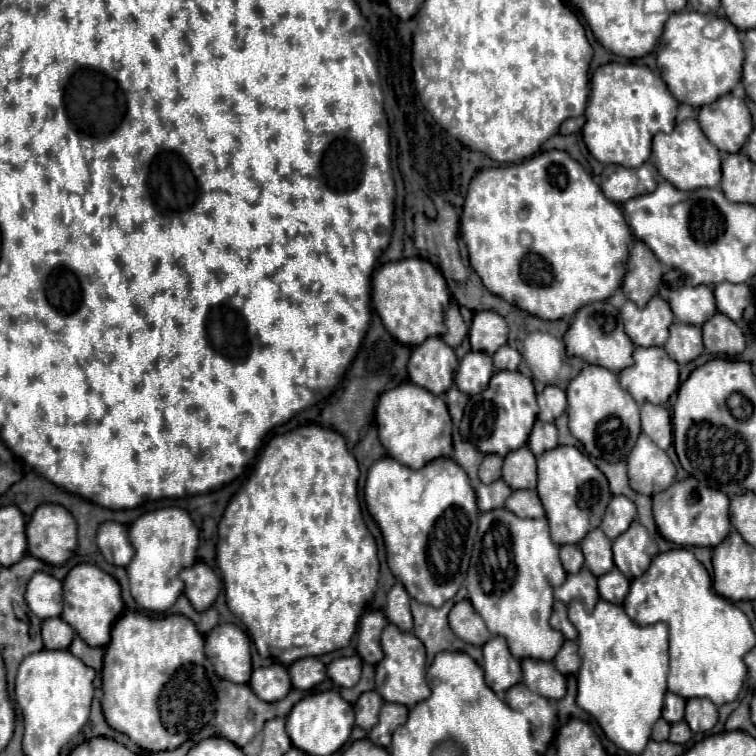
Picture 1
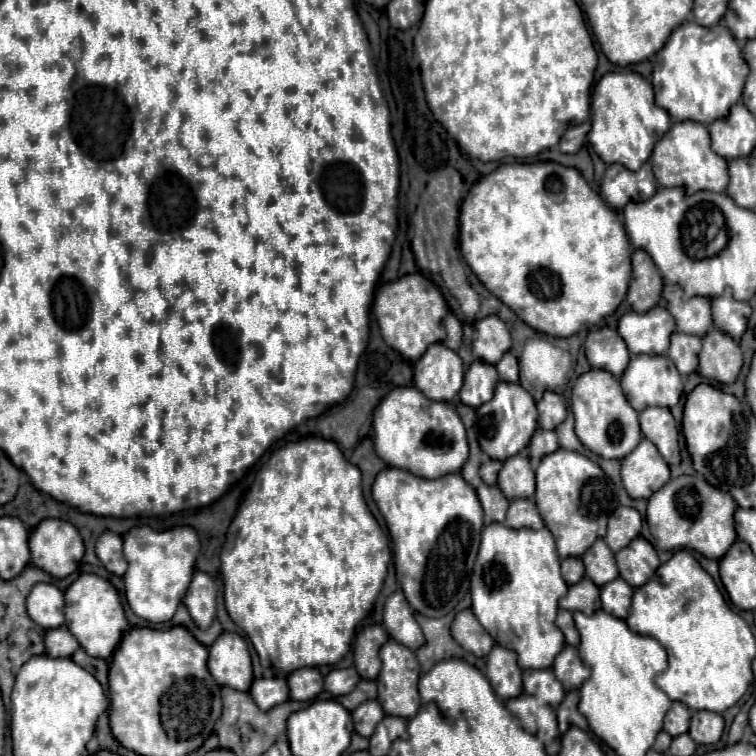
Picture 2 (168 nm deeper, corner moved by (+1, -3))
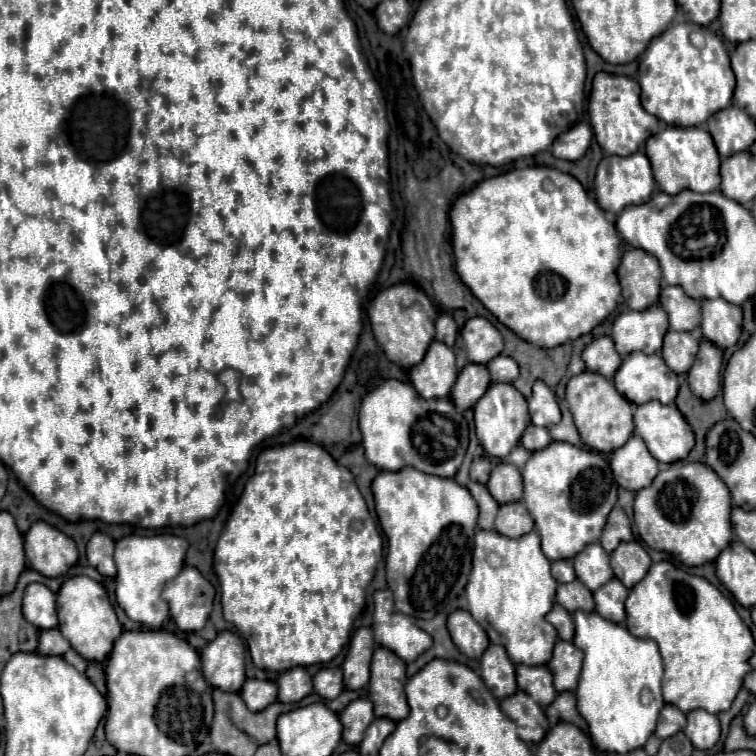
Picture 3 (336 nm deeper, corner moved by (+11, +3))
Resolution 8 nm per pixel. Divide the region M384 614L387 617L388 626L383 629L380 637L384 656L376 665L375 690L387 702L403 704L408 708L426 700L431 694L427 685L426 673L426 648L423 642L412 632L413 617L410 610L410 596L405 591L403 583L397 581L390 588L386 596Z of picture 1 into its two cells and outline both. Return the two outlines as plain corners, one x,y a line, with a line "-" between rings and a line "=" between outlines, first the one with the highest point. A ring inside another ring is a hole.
401,581
393,584
387,592
386,600
383,611
388,623
395,624
395,627
400,628
403,632
412,631
414,625
410,610
410,596
=
388,623
380,637
384,656
376,665
375,690
387,702
403,704
408,708
426,700
431,694
427,685
426,648
412,631
403,632
395,624

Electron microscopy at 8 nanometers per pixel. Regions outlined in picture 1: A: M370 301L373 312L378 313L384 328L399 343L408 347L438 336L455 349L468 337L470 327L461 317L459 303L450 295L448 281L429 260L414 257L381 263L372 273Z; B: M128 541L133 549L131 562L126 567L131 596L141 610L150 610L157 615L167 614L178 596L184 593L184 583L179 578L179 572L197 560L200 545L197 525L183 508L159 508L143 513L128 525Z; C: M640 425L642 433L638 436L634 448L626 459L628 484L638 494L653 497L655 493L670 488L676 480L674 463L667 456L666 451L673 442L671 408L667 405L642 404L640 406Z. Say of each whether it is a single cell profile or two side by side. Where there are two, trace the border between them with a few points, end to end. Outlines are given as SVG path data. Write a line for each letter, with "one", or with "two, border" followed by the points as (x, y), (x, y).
A: two, border (452, 299), (443, 311), (443, 322), (446, 327), (443, 336)
B: one
C: two, border (642, 433), (652, 443), (665, 450)

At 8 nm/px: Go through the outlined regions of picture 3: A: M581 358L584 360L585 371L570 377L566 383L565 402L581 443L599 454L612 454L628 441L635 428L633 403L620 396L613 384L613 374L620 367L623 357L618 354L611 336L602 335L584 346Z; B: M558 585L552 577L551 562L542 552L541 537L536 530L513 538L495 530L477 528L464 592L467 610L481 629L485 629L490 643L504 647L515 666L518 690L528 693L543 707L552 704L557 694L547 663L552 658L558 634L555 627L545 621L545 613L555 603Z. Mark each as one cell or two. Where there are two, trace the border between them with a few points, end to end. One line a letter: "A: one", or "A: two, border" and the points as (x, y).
A: two, border (585, 370), (599, 372), (612, 380)
B: two, border (546, 665), (518, 663), (515, 666)

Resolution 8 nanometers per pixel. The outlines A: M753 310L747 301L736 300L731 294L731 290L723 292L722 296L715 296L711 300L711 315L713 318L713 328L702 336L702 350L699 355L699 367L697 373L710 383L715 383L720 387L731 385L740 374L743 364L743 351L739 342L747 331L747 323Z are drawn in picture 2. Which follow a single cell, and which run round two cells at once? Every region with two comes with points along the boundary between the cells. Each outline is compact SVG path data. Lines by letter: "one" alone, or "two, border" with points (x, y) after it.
A: two, border (713, 328), (718, 327), (727, 334), (730, 334), (738, 342)

